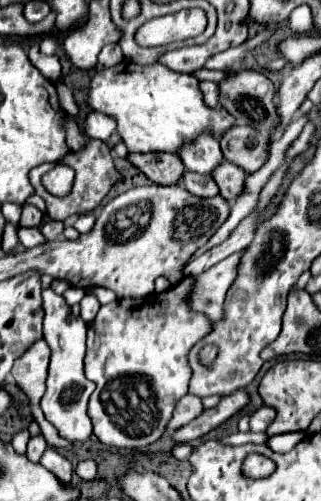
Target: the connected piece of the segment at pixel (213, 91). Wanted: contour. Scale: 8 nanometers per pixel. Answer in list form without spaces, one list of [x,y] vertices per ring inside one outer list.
[[[202,82],[200,88],[202,88],[202,92],[204,92],[206,104],[212,104],[212,108],[218,106],[218,96],[220,96],[220,88],[218,88],[218,84],[216,84],[216,82]]]

